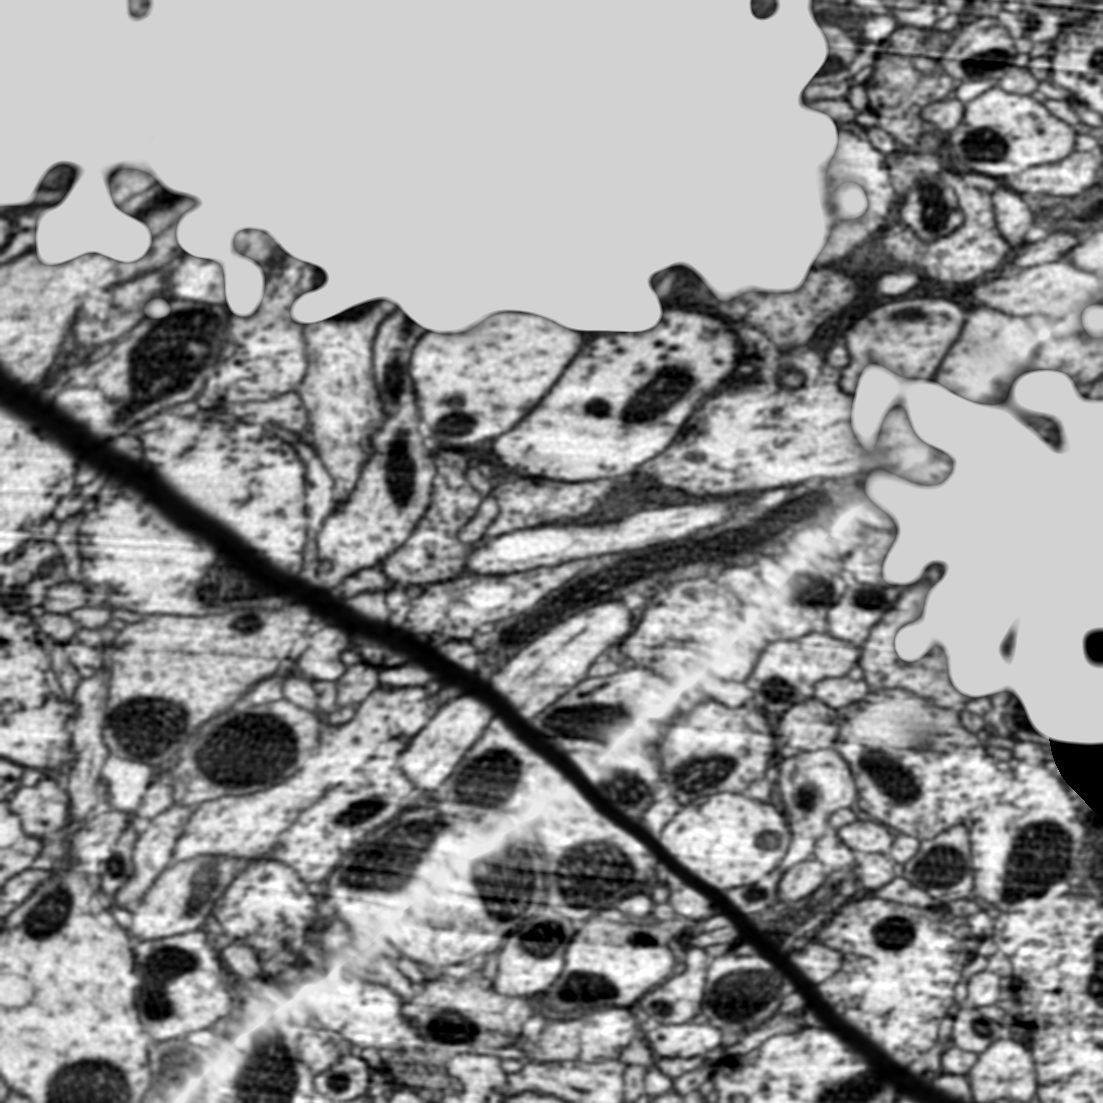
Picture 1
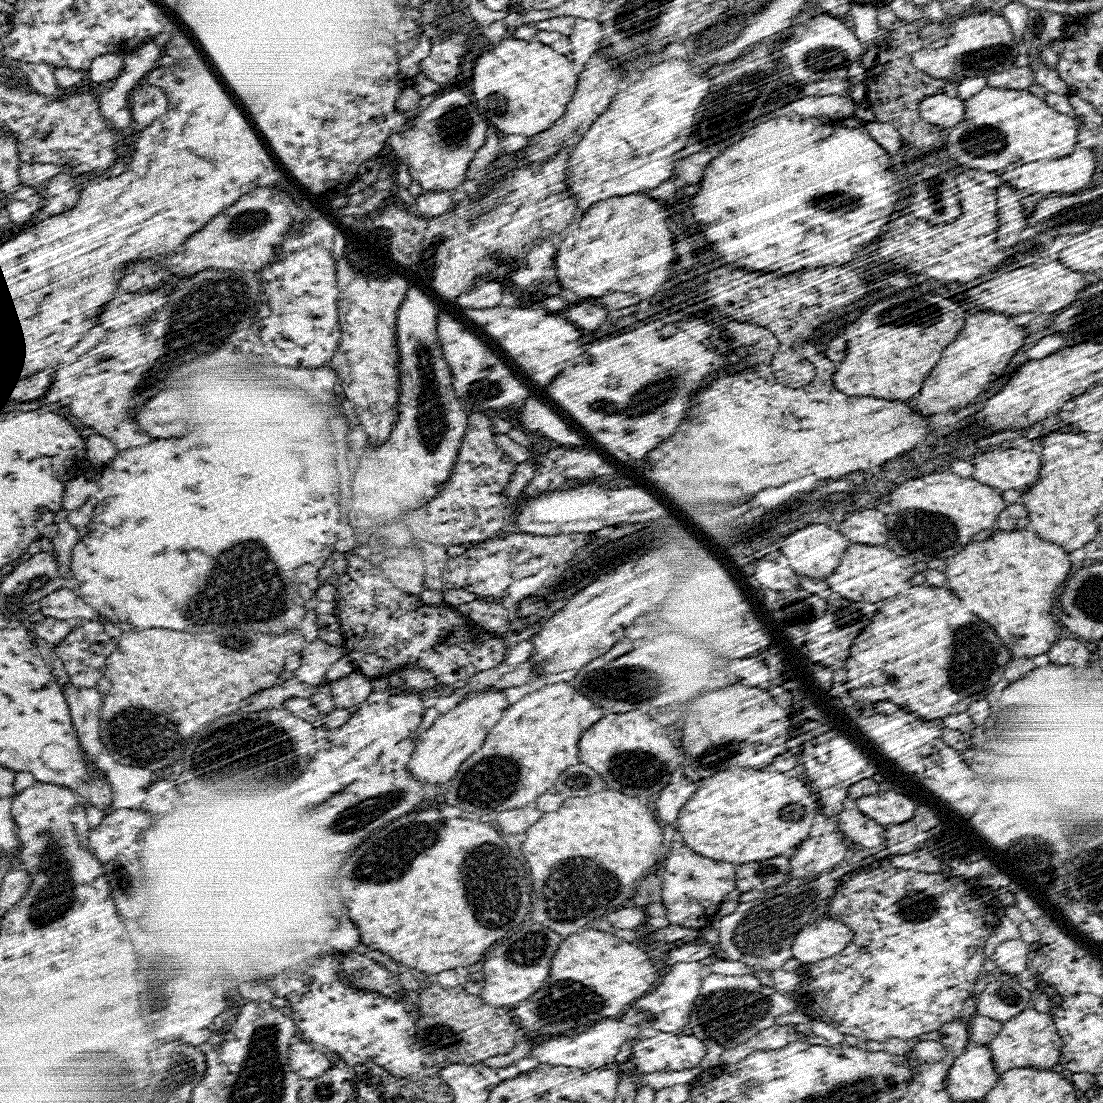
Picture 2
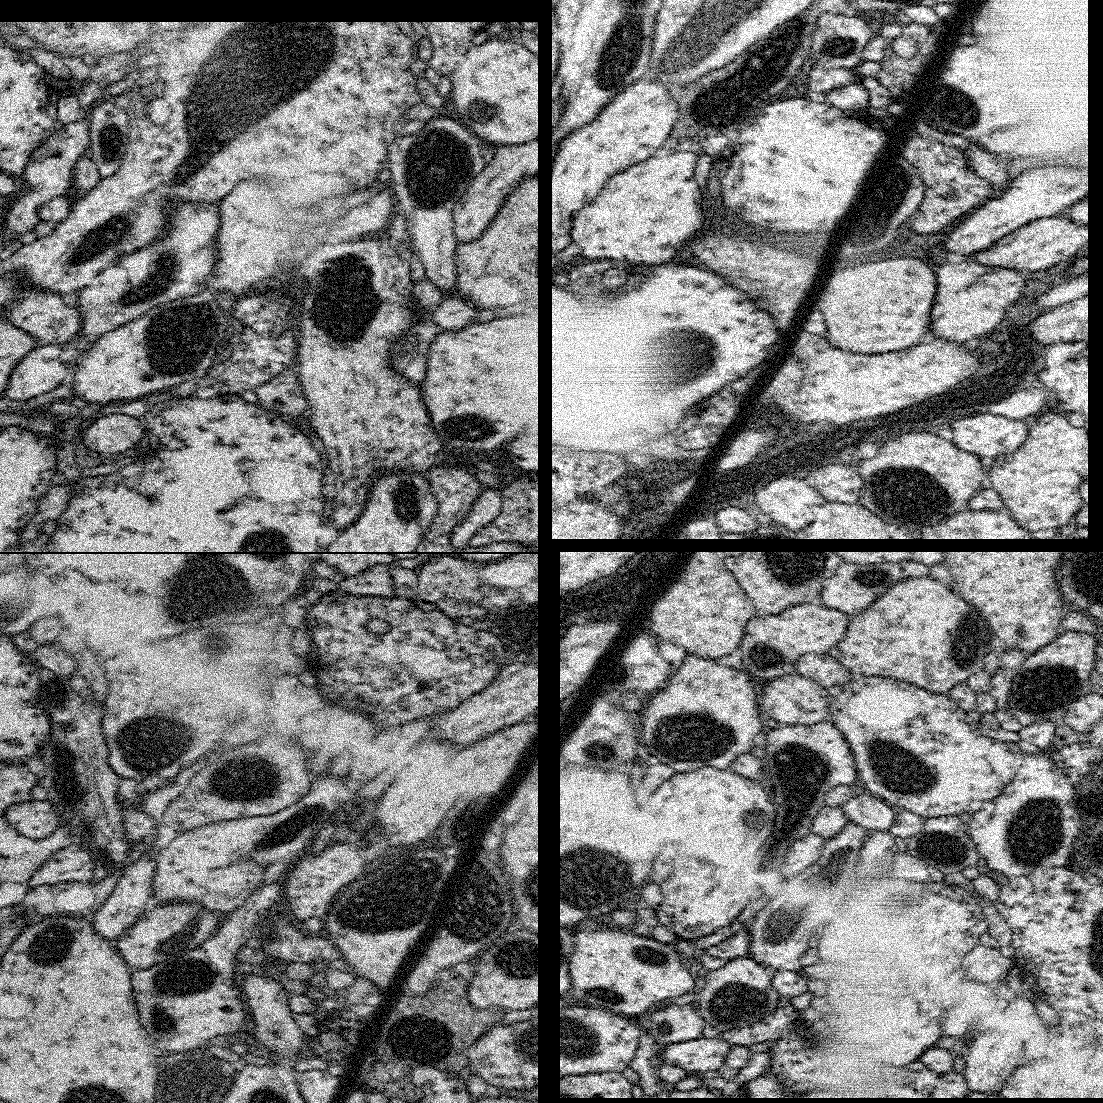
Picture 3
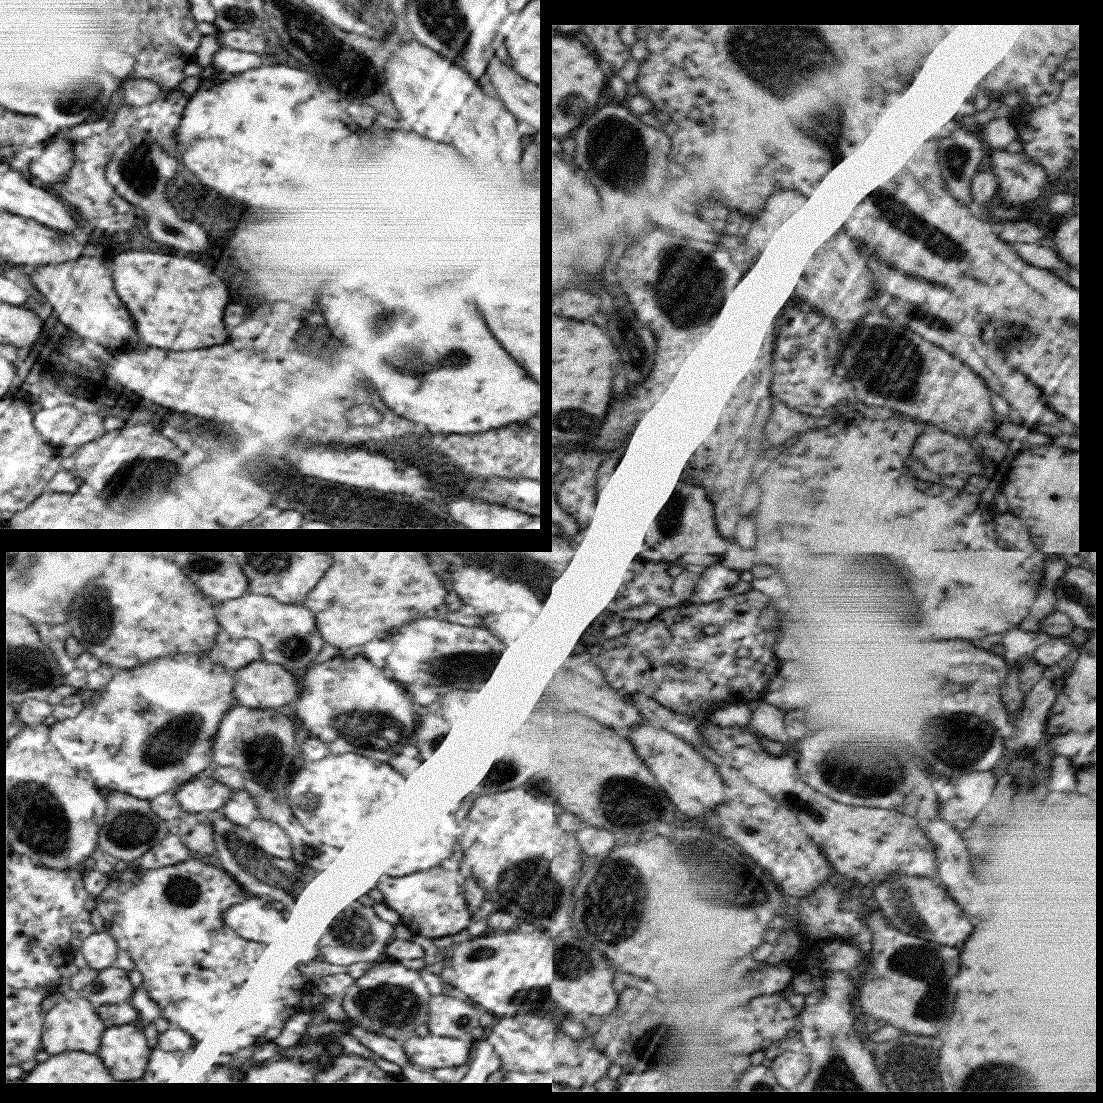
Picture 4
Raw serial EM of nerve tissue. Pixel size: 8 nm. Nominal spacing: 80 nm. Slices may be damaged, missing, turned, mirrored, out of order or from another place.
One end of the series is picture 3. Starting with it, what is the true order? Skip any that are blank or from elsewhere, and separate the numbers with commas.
3, 4, 1, 2

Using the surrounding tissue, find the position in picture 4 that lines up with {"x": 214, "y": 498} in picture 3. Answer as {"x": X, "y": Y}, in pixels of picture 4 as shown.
{"x": 854, "y": 521}

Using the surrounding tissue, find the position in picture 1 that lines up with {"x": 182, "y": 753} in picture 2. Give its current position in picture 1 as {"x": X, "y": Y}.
{"x": 185, "y": 746}

